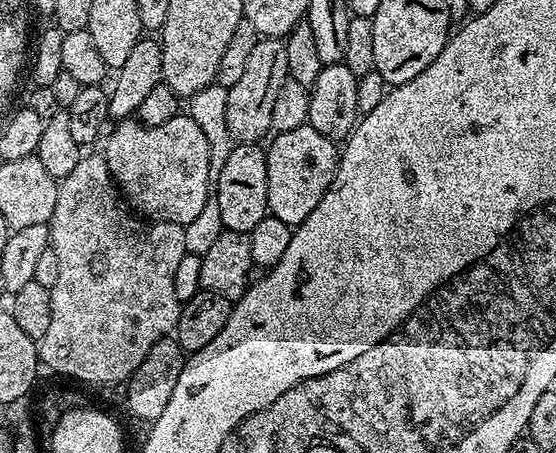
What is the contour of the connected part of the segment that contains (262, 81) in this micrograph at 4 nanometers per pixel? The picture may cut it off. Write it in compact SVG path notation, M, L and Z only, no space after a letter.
M260 37L259 43L253 47L249 60L245 63L245 72L237 79L237 84L227 87L225 100L225 122L229 124L229 132L236 143L262 143L266 134L272 133L273 104L281 84L288 78L285 57L285 41L281 38Z

